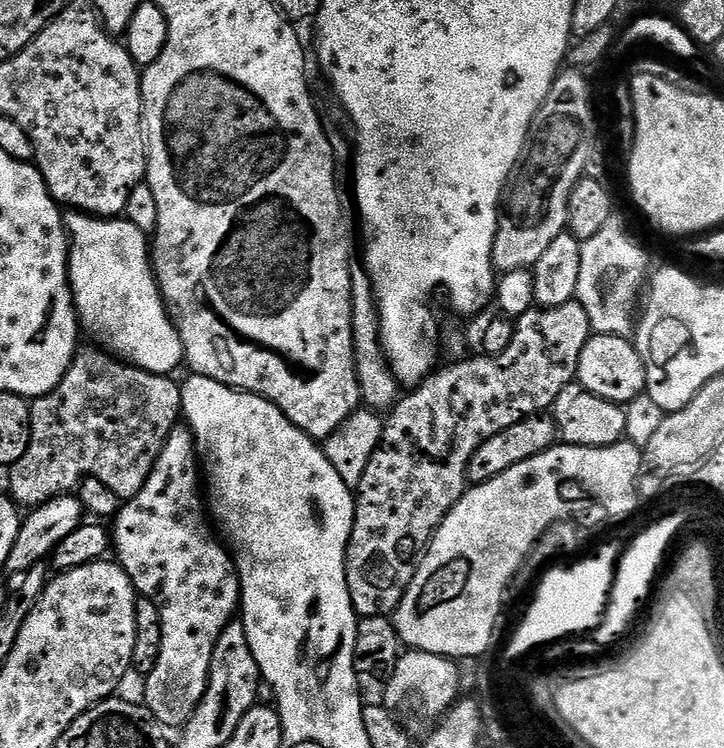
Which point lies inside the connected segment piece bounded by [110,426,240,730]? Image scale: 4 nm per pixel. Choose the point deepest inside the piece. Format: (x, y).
(161, 540)

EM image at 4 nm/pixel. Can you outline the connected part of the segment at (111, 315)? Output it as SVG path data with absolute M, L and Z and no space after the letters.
M75 210L64 216L64 231L70 245L68 284L72 288L79 327L83 331L85 328L103 351L134 368L168 374L173 371L171 368L181 367L184 347L172 327L172 320L164 309L164 299L160 297L160 288L152 275L150 240L146 233L135 228L126 218L101 218Z

